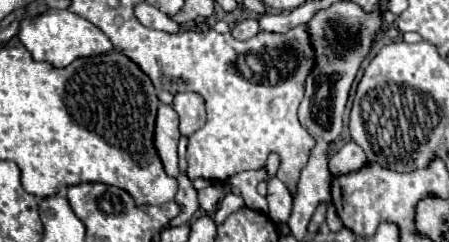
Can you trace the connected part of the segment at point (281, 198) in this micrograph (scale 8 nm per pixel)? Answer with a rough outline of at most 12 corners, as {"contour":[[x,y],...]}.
{"contour":[[277,177],[269,179],[271,221],[289,219],[293,197]]}

